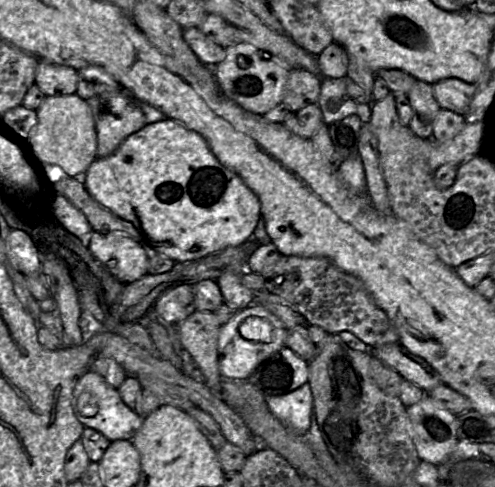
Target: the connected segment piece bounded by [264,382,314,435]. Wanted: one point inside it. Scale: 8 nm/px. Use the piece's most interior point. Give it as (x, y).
(294, 409)

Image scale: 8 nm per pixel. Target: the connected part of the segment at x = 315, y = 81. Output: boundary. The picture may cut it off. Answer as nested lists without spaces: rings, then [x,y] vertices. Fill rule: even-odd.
[[[301,67],[291,68],[281,103],[295,112],[318,101],[321,77]]]

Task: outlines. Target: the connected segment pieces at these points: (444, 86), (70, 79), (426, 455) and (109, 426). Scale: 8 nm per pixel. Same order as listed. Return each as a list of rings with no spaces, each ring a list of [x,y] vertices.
[[[447,78],[433,84],[432,89],[441,109],[465,115],[475,93],[475,84],[468,84],[457,78]]]
[[[39,62],[35,84],[45,96],[75,94],[79,82],[78,71],[72,67]]]
[[[425,394],[416,404],[407,407],[411,423],[412,438],[418,455],[422,461],[438,466],[454,450],[458,443],[456,434],[456,415]]]
[[[87,371],[77,381],[73,391],[73,410],[84,427],[99,431],[111,442],[115,440],[132,441],[140,430],[144,418],[131,410],[123,402],[118,390],[94,371]]]

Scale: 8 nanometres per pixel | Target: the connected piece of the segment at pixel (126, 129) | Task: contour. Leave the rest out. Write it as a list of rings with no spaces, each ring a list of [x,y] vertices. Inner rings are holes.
[[[124,89],[95,95],[87,103],[95,122],[97,158],[111,155],[128,136],[147,125],[138,101]]]

